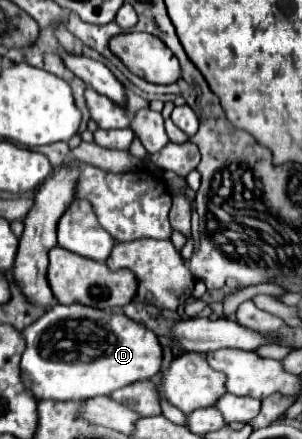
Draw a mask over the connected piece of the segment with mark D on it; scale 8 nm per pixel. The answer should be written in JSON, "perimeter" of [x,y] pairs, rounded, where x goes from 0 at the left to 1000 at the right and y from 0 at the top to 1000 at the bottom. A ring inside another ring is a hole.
{"perimeter":[[[272,692],[172,697],[132,729],[73,752],[86,770],[86,797],[73,806],[73,866],[126,911],[278,911],[318,902],[358,902],[377,888],[437,870],[497,866],[530,847],[536,788],[517,761],[470,738],[430,729],[411,715],[364,706],[325,706]]]}

